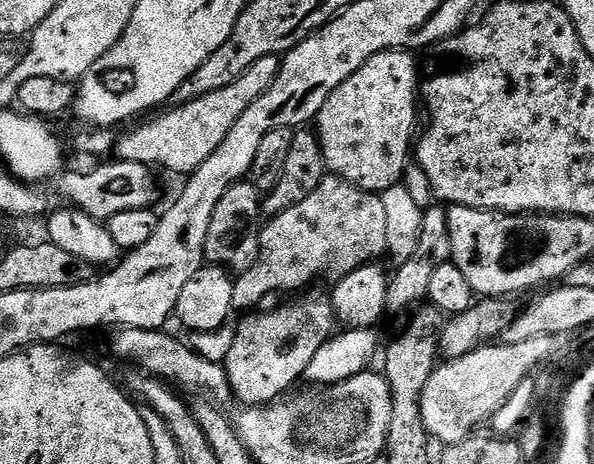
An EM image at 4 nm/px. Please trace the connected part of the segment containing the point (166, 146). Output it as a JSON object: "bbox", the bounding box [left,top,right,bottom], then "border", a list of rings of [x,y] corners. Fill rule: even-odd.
{"bbox":[115,56,281,176],"border":[[[263,56],[263,60],[255,60],[253,66],[243,72],[227,88],[219,88],[219,92],[211,92],[207,96],[199,96],[194,102],[182,102],[174,105],[174,110],[166,109],[152,115],[150,122],[129,130],[125,135],[118,137],[115,142],[115,154],[120,161],[143,164],[150,168],[162,166],[173,174],[188,176],[193,174],[227,140],[227,132],[235,128],[235,120],[271,88],[275,76],[281,67],[281,58],[278,56]]]}

